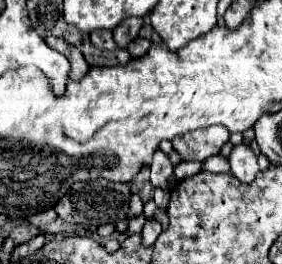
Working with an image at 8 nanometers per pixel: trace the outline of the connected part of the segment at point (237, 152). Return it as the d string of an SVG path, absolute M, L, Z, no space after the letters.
M245 143L233 147L233 151L229 155L229 165L231 165L231 173L239 181L243 181L243 183L251 183L255 179L257 171L259 171L259 167L257 167L257 155Z

